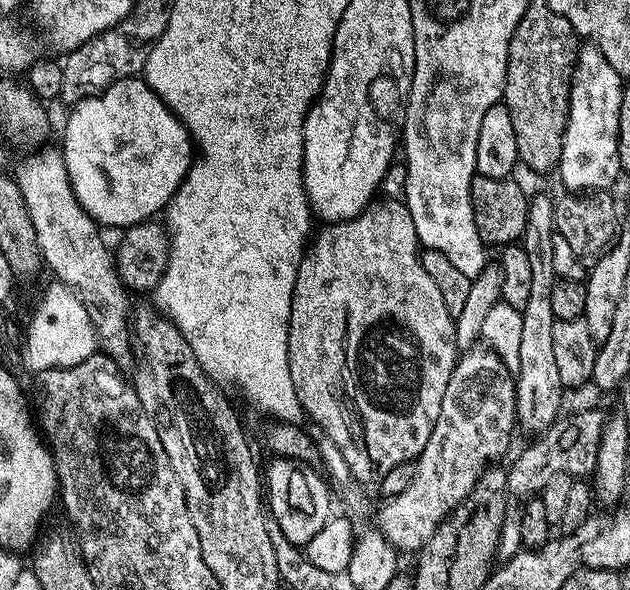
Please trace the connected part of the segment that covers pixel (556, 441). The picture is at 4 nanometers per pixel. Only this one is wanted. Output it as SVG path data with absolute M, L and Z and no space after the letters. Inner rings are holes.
M590 408L587 412L574 412L571 416L559 415L554 425L541 433L511 464L506 468L506 527L500 534L497 559L505 562L511 560L517 552L523 551L520 538L520 518L522 509L527 502L535 499L541 493L545 484L556 475L566 475L571 478L586 478L593 473L596 466L598 443L602 437L602 428L605 426L607 413L597 412Z

